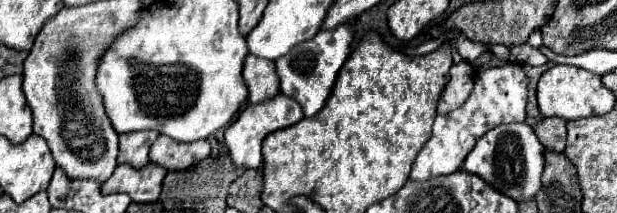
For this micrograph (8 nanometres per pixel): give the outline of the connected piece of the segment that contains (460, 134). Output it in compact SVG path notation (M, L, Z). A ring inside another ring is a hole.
M506 63L500 67L490 67L476 73L474 89L466 103L446 115L438 115L432 127L432 137L418 153L410 179L424 181L434 175L446 175L458 171L472 151L476 141L490 129L502 123L516 123L526 119L526 93L528 93L528 75L518 63Z

